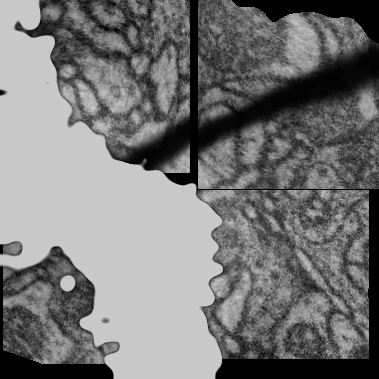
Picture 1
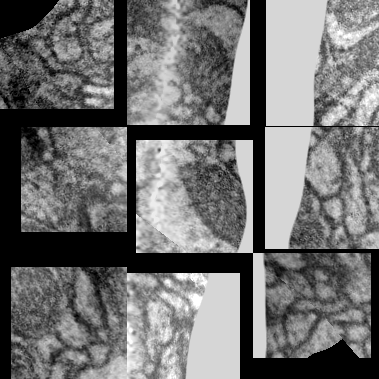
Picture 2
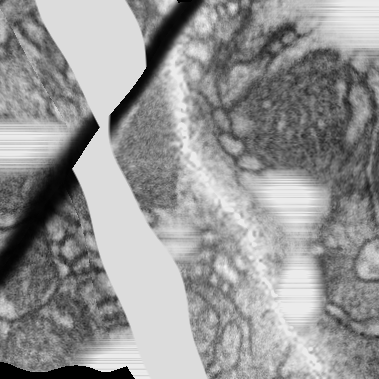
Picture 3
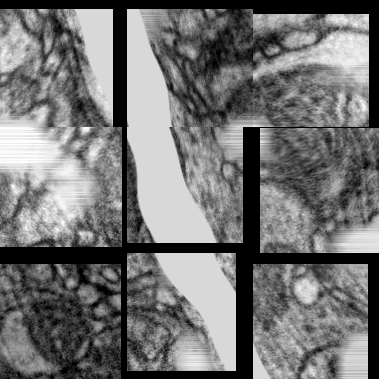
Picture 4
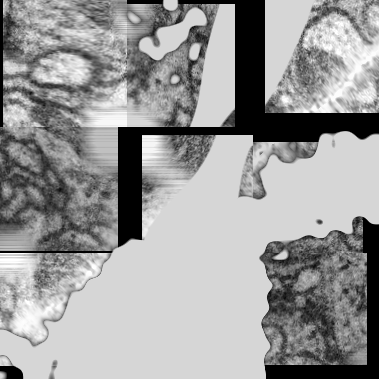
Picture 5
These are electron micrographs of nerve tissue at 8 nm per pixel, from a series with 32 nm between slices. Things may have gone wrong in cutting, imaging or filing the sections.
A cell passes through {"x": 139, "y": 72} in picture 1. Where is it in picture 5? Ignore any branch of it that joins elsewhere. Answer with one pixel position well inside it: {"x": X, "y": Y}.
{"x": 10, "y": 67}

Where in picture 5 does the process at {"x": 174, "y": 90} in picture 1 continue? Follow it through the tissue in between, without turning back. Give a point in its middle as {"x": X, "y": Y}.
{"x": 63, "y": 69}

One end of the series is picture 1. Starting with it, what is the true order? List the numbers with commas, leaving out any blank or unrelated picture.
1, 2, 3, 4, 5

